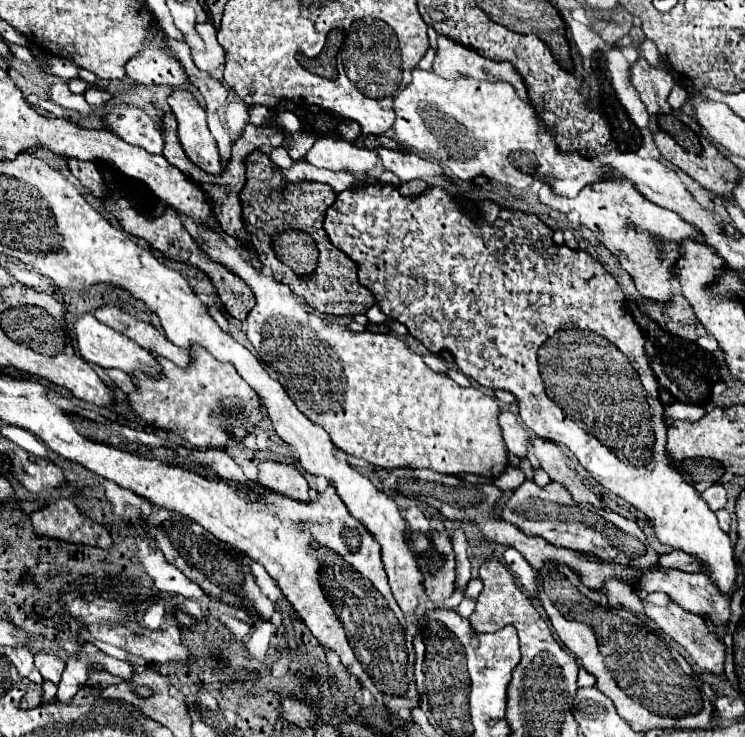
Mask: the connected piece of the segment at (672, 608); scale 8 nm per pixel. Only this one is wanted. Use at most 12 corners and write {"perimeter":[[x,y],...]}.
{"perimeter":[[643,602],[645,614],[699,668],[723,674],[723,638],[701,616]]}

